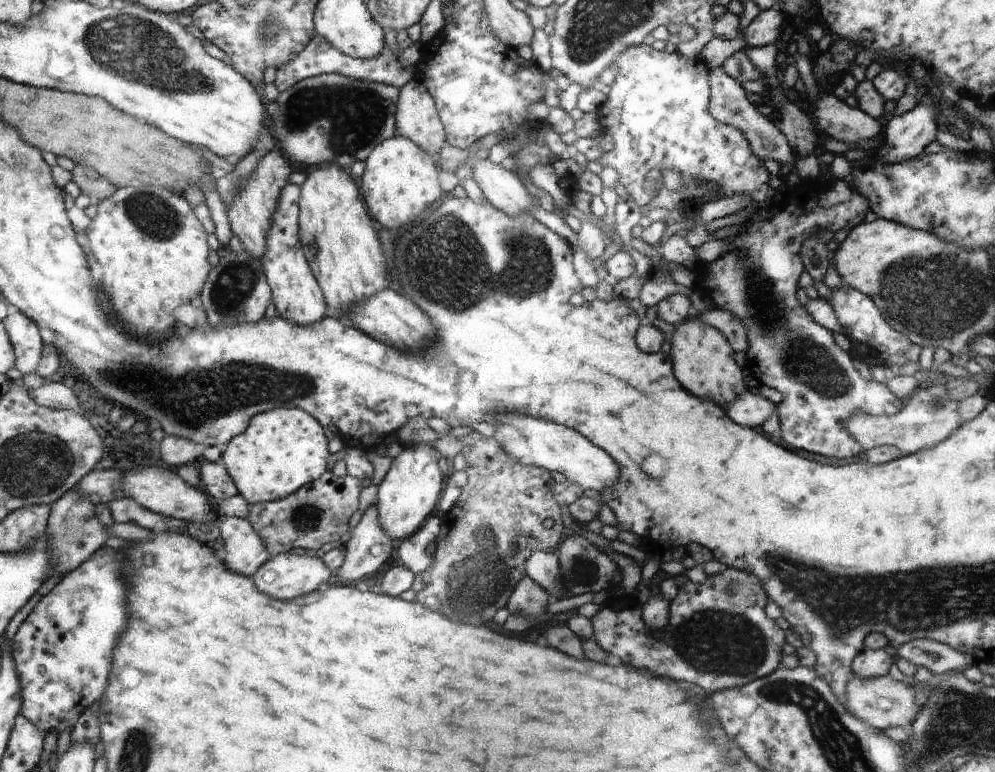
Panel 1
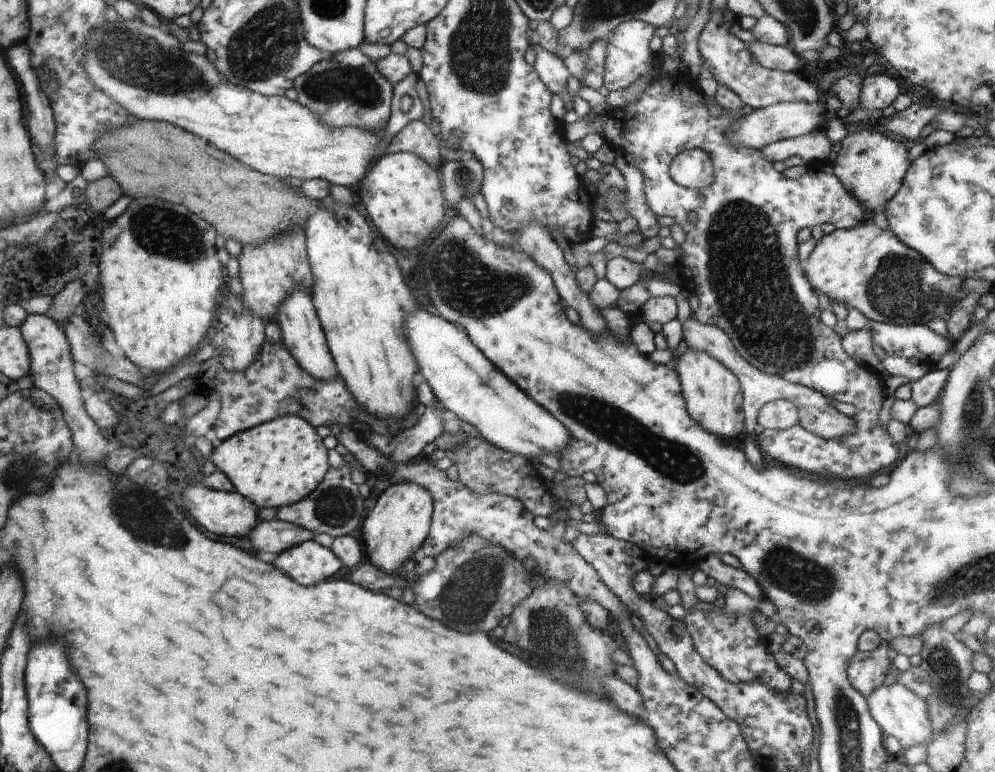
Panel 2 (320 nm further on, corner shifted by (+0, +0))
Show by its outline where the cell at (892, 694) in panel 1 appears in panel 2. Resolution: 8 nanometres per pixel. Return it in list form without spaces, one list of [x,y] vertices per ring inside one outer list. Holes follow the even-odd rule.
[[[899,683],[892,685],[881,685],[874,688],[874,691],[867,697],[867,704],[870,716],[874,718],[876,724],[881,729],[885,738],[894,736],[902,749],[910,748],[914,744],[926,744],[932,734],[932,724],[928,716],[928,706],[926,701],[918,698],[912,690],[901,686]]]

